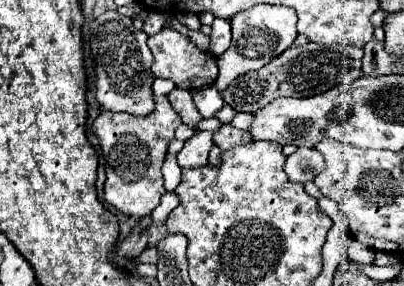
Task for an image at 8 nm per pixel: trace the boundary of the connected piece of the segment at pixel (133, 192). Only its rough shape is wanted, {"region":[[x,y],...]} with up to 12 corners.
{"region":[[167,96],[149,116],[103,110],[91,132],[105,200],[149,216],[181,116]]}

